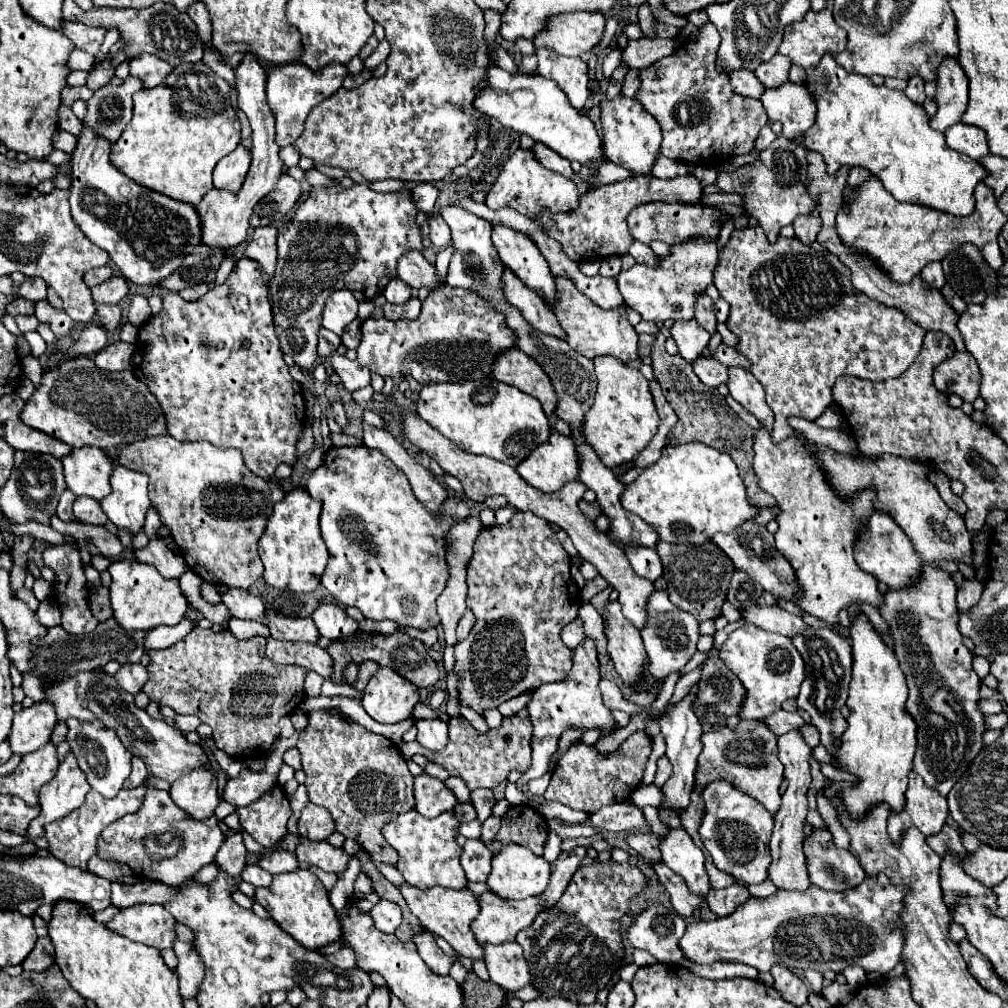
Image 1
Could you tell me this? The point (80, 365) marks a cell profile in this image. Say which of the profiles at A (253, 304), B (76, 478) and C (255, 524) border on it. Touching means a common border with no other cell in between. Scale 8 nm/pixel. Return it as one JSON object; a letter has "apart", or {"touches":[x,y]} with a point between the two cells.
{"A":{"touches":[154,397]},"B":{"touches":[91,446]},"C":{"touches":[144,437]}}

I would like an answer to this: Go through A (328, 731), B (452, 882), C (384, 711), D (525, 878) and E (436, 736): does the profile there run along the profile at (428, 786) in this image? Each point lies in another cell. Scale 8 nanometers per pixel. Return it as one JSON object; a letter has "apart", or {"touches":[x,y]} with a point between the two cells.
{"A":{"touches":[413,792]},"B":{"touches":[431,817]},"C":"apart","D":"apart","E":"apart"}

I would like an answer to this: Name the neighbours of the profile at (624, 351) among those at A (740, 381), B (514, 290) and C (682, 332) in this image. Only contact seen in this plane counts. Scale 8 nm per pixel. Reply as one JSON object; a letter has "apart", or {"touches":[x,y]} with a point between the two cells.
{"A":"apart","B":{"touches":[556,318]},"C":"apart"}

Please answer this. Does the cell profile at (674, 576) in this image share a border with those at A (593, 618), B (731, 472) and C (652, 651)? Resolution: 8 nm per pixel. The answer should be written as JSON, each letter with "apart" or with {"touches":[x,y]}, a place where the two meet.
{"A":"apart","B":{"touches":[685,544]},"C":{"touches":[680,608]}}

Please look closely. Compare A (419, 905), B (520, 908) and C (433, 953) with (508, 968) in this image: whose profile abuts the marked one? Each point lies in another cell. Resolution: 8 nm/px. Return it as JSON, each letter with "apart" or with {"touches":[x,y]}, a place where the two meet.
{"A":{"touches":[483,952]},"B":{"touches":[499,943]},"C":"apart"}

